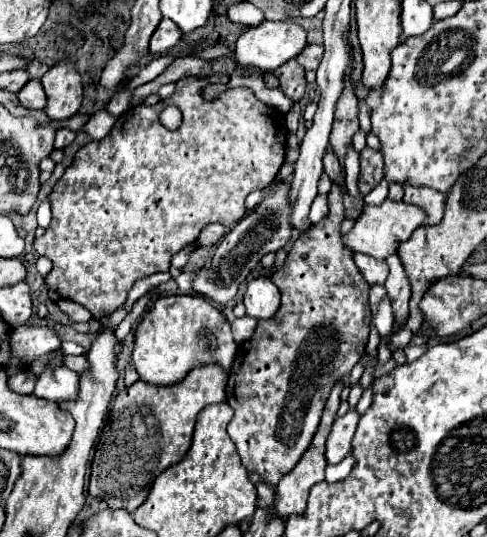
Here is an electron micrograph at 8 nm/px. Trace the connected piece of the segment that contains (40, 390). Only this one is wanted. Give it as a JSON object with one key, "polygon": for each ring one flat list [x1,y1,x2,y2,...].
{"polygon":[[46,367,44,373,38,377,34,395,60,403,78,397,78,373,70,371,68,367]]}

